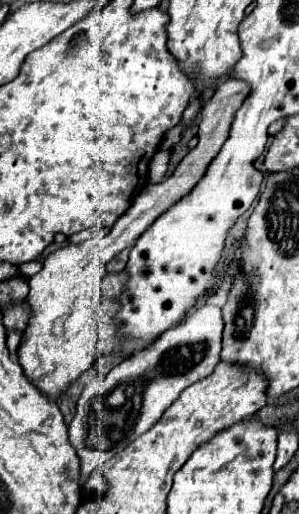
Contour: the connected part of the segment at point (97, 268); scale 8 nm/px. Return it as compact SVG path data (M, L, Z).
M231 77L229 81L223 81L217 85L217 93L209 101L205 101L201 113L199 113L199 143L197 147L185 155L185 159L179 163L175 173L165 179L163 183L149 183L145 189L133 199L133 205L117 219L109 235L105 237L91 237L85 243L79 245L65 245L63 249L57 249L51 253L43 269L29 279L29 321L23 333L23 341L17 349L19 363L25 371L25 375L31 379L31 383L41 389L49 399L57 399L75 379L79 379L81 373L85 373L97 355L95 343L97 343L97 331L93 323L95 303L93 295L101 287L101 279L105 275L105 265L125 247L133 245L137 237L171 205L175 205L183 195L187 195L197 181L205 175L209 163L219 153L221 145L227 139L227 133L231 129L231 123L235 119L237 109L243 105L245 97L249 95L249 85L241 79Z

